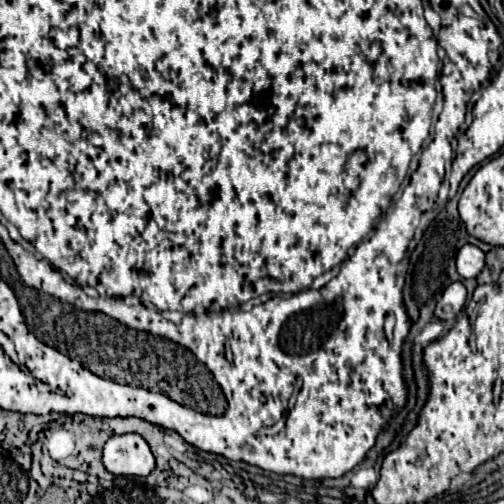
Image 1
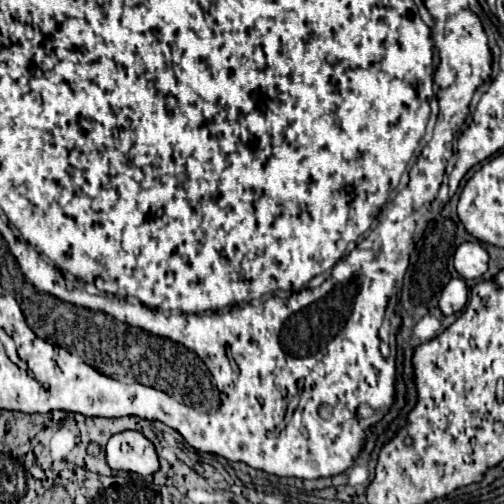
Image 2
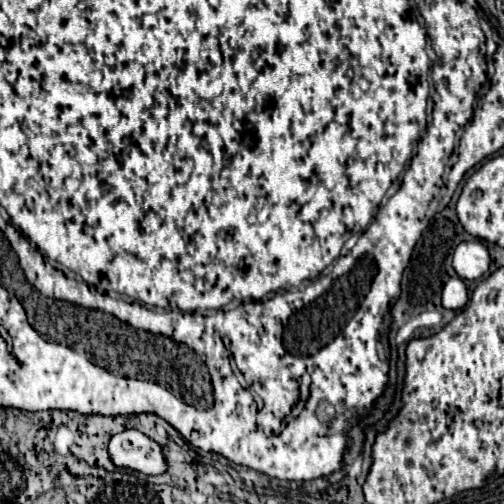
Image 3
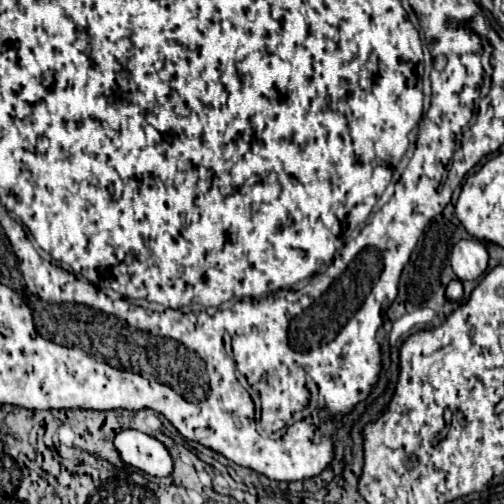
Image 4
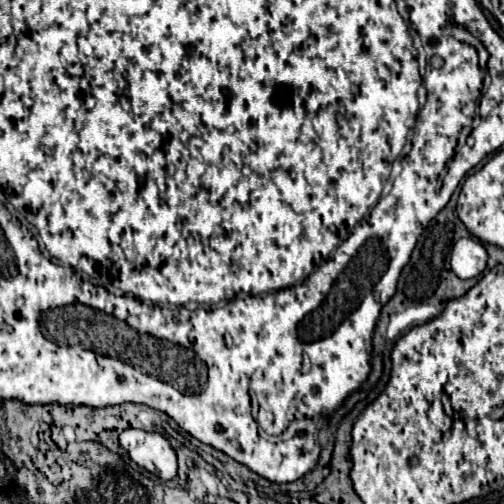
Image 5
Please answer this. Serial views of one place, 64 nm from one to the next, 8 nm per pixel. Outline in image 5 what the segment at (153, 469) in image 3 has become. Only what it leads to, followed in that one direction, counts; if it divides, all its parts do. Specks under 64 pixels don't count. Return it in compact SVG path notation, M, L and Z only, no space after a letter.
M124 430L120 434L120 444L128 450L130 458L138 466L146 468L158 478L172 480L176 476L176 452L162 434L146 430Z

